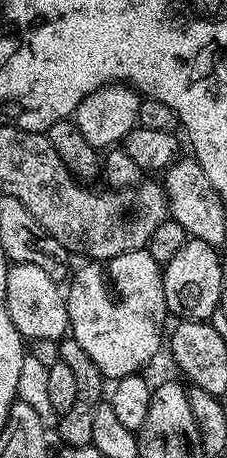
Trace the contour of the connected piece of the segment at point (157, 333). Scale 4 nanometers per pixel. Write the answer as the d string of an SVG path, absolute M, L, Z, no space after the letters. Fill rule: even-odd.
M147 248L111 257L103 263L84 263L77 273L75 270L71 274L70 284L67 286L69 289L66 289L70 335L81 345L82 351L86 351L90 359L94 359L98 371L104 374L105 378L119 379L144 371L155 359L156 352L162 349L162 342L166 337L164 317L169 316L162 291L163 278L161 262L155 261L148 254Z

